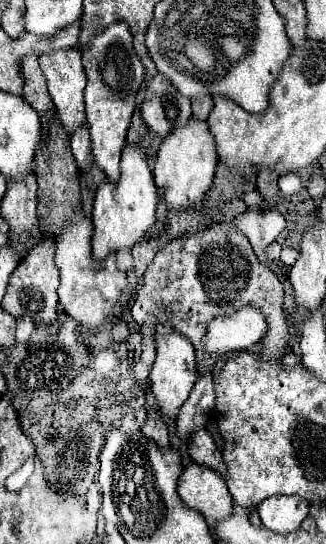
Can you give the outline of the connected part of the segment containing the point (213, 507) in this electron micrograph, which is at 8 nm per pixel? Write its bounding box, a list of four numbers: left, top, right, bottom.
[177,462,233,526]

